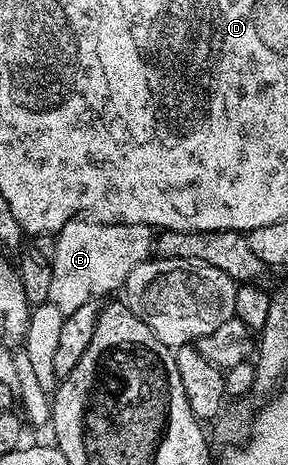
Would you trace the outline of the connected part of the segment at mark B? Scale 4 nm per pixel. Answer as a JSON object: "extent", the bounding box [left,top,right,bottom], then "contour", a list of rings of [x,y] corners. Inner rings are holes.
{"extent":[48,218,154,314],"contour":[[[77,218],[66,222],[66,226],[55,233],[54,239],[54,275],[50,281],[48,303],[58,306],[58,310],[65,314],[86,306],[86,302],[101,298],[115,288],[117,291],[126,282],[130,270],[149,259],[154,252],[154,232],[147,224],[110,224],[95,218]]]}

